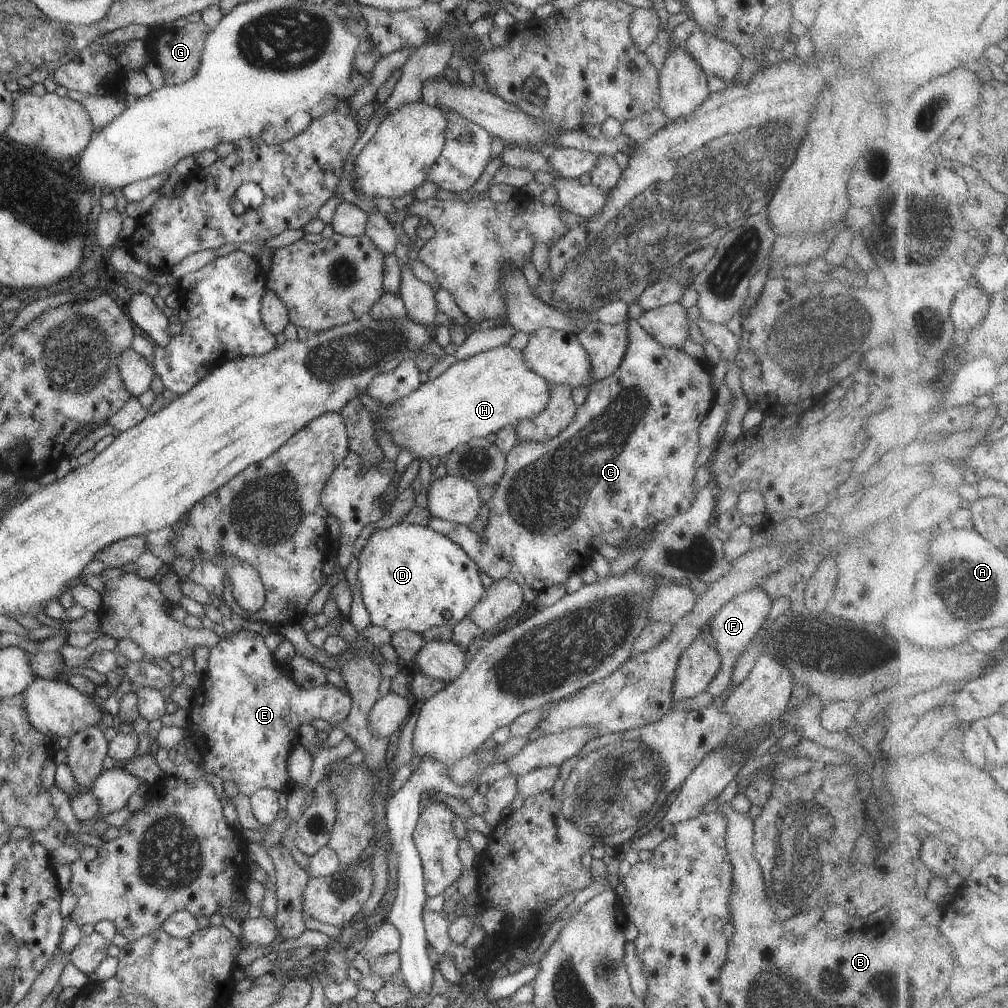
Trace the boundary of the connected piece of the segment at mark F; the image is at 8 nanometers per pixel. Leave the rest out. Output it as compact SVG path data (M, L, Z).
M762 586L754 587L746 592L732 597L720 610L711 618L707 630L712 634L717 646L714 647L721 658L720 670L708 684L706 689L714 698L721 696L723 690L731 683L732 671L736 661L746 650L746 646L753 640L765 622L766 616L772 608L773 598L763 589Z

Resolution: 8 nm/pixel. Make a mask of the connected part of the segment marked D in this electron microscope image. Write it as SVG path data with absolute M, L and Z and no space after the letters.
M401 521L386 529L377 529L369 537L363 551L358 556L357 577L361 586L362 598L368 609L371 624L386 628L391 633L412 631L423 634L435 626L453 627L478 604L484 596L484 586L480 582L480 569L474 560L448 536L432 528L413 525Z

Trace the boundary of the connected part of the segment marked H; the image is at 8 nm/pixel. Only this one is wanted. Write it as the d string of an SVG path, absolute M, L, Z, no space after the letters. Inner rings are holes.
M502 345L479 352L466 360L457 360L436 378L423 382L414 392L391 405L381 405L370 395L360 396L373 420L375 430L389 435L399 448L408 450L412 456L429 460L434 456L450 454L458 445L482 437L493 438L500 429L528 417L534 416L547 406L549 401L549 382L524 364L520 350Z

